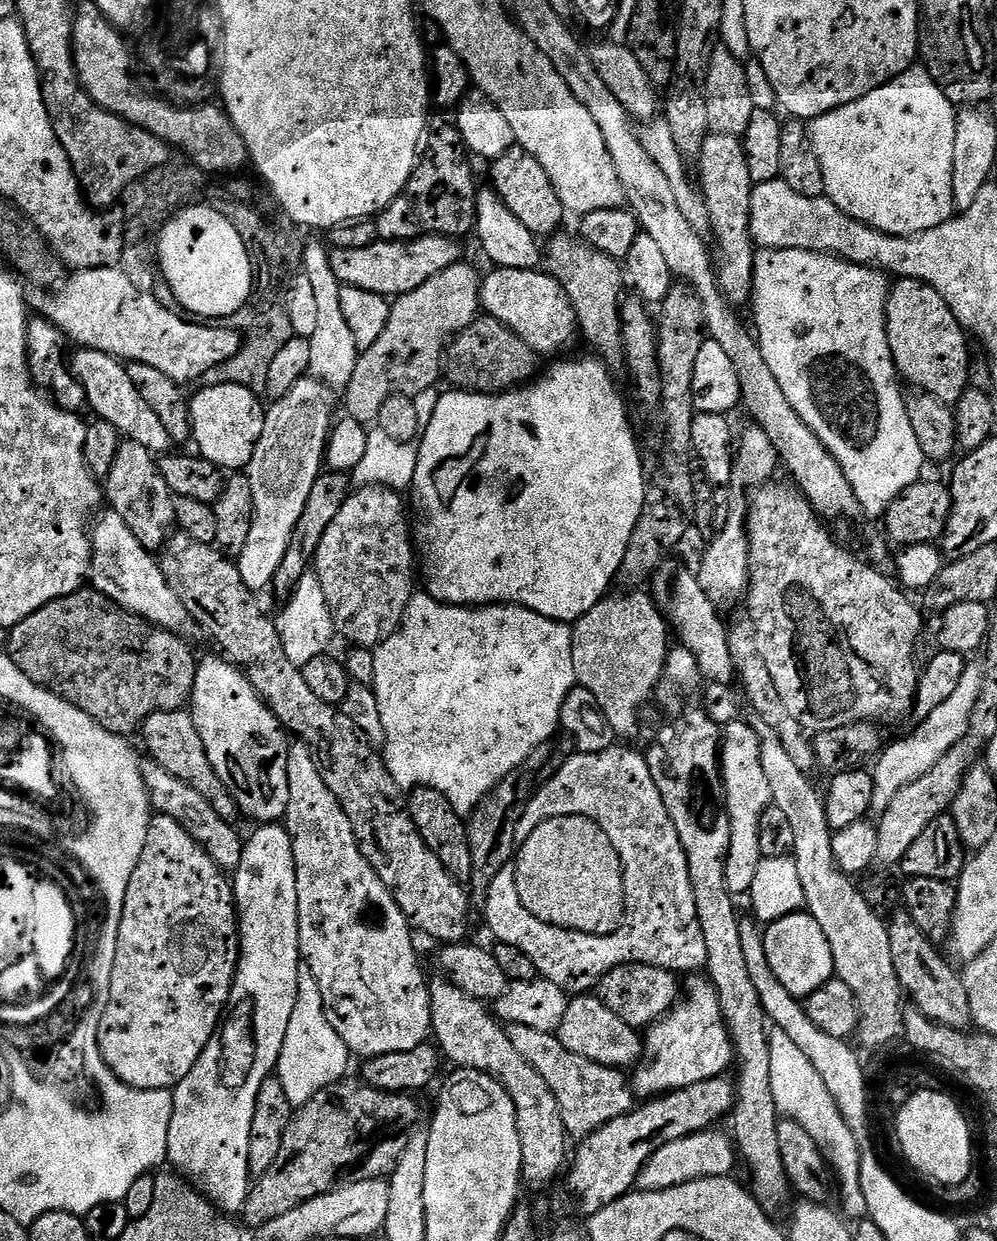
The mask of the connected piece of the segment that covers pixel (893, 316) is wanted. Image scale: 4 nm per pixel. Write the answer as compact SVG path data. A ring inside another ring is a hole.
M897 279L884 308L888 319L888 341L897 373L917 389L937 396L943 404L955 406L970 388L966 329L954 318L950 306L934 289L917 280Z

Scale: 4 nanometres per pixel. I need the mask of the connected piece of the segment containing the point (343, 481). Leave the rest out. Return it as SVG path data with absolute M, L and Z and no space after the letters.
M331 470L321 471L320 476L314 482L310 490L310 498L306 498L306 506L302 509L302 518L298 518L298 526L294 526L294 534L290 538L290 546L286 546L286 555L278 565L278 574L274 574L270 588L283 598L290 598L296 593L298 582L302 582L304 576L309 575L316 559L318 542L322 542L322 534L334 522L338 510L347 502L350 495L350 480L345 473Z

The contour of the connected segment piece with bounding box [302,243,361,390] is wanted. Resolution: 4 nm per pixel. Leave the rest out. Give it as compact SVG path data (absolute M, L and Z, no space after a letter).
M323 243L312 244L304 252L303 275L310 278L310 286L314 286L314 298L318 309L318 319L314 334L307 337L310 342L309 373L315 379L324 381L332 390L343 390L348 387L354 374L354 366L360 357L361 349L356 347L354 334L342 314L341 284L334 278L334 270L330 270L329 249Z

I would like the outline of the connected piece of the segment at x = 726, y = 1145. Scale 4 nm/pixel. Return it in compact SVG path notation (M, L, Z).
M709 1130L695 1132L692 1136L666 1142L662 1150L655 1152L644 1164L634 1184L641 1193L661 1192L667 1188L676 1188L679 1184L690 1184L694 1180L709 1180L719 1176L732 1176L732 1167L738 1164L738 1153L730 1139L729 1133Z

